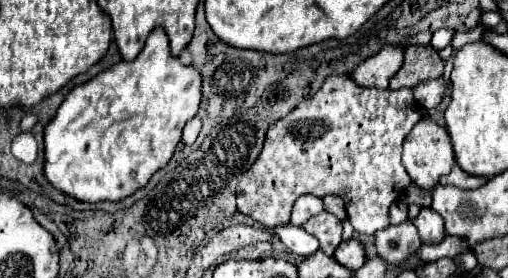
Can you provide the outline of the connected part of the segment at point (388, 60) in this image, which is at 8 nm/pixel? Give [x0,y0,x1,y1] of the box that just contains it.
[351,45,403,89]

